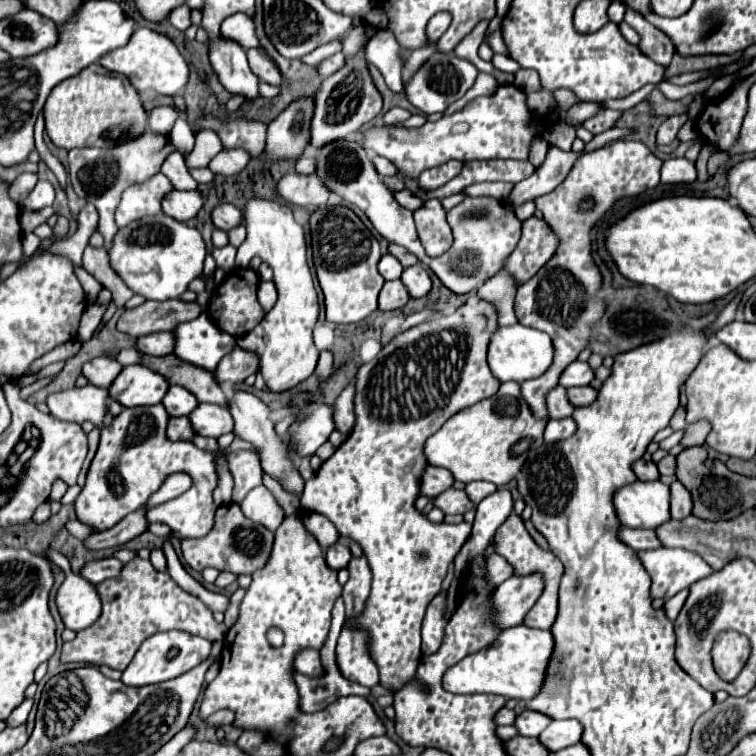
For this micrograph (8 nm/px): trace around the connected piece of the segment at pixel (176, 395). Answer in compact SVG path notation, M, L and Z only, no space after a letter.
M169 386L169 390L167 390L167 394L165 394L161 404L165 406L169 416L187 416L187 414L191 414L191 410L195 410L195 406L199 402L185 388Z

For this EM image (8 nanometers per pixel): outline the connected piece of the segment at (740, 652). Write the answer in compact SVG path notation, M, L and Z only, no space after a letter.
M723 630L715 636L711 658L715 672L719 674L721 680L733 682L747 664L749 654L751 654L751 644L747 636L735 630Z

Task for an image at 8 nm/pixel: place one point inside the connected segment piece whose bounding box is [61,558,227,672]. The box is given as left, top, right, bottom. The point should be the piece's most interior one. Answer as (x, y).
(142, 602)

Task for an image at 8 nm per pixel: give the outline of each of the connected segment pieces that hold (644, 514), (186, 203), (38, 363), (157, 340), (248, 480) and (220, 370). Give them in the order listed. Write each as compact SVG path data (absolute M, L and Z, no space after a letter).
M635 480L613 492L615 514L629 528L657 528L669 520L669 488L659 480Z
M171 190L165 194L165 198L161 200L161 208L167 216L179 220L179 222L187 222L191 220L203 206L203 198L199 194L199 190L189 190L189 192L181 192L181 190Z
M71 340L71 342L67 342L67 344L61 344L59 348L51 350L47 356L35 360L35 362L31 364L30 369L35 372L46 367L48 364L58 361L66 361L75 356L75 354L79 352L79 348L81 348L81 342L79 342L79 340Z
M155 332L155 334L137 338L135 348L137 352L147 354L147 356L167 356L175 348L175 338L171 332Z
M223 450L223 456L229 464L229 472L233 476L233 502L241 502L245 494L261 484L261 466L255 460L253 450Z
M235 346L215 368L215 380L219 384L245 382L247 376L257 372L257 364L259 364L259 360L255 360L255 356L251 356L251 352L243 352L239 346Z

